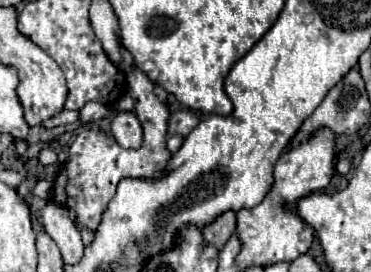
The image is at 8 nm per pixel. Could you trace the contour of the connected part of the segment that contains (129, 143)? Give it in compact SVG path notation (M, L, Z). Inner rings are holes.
M118 113L112 119L112 135L120 147L138 149L142 145L142 127L134 113Z

